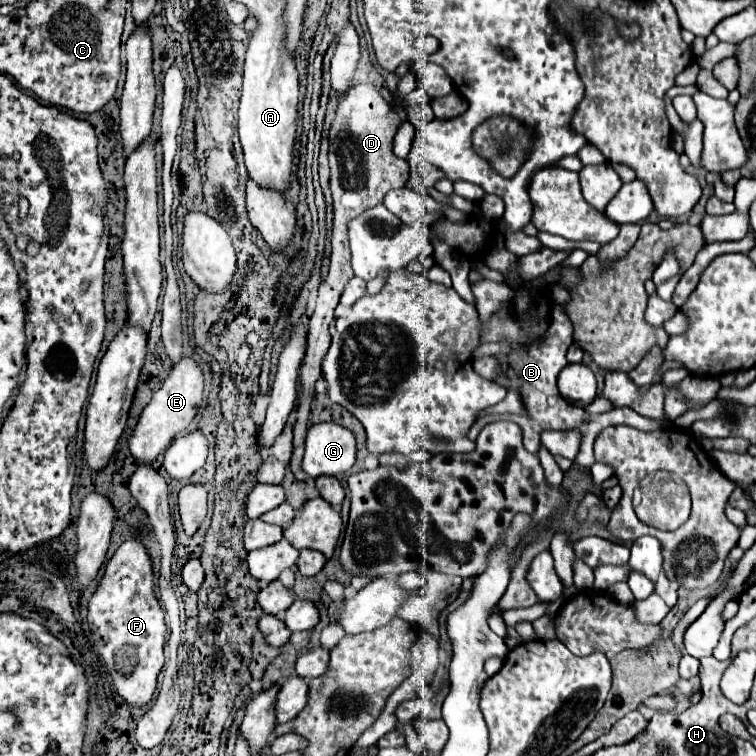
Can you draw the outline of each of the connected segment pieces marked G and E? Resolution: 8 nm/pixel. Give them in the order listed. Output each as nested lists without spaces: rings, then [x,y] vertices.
[[[318,423],[308,429],[302,469],[310,477],[340,477],[356,461],[354,435],[336,423]]]
[[[184,357],[178,365],[172,367],[164,385],[152,395],[152,401],[142,411],[136,429],[134,429],[132,437],[128,439],[128,449],[130,449],[132,457],[136,459],[136,463],[152,465],[154,459],[164,449],[170,447],[174,437],[188,429],[188,425],[192,423],[192,419],[198,413],[198,407],[202,403],[202,393],[204,393],[202,371],[200,371],[196,361],[192,361],[190,357]]]

